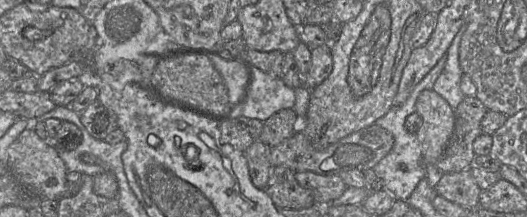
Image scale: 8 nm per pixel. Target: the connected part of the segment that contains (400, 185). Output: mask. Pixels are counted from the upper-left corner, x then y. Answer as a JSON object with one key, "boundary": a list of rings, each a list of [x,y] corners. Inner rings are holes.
{"boundary":[[[445,53],[432,70],[416,85],[408,99],[400,106],[393,106],[385,116],[377,119],[374,124],[388,130],[394,137],[392,150],[381,159],[372,169],[384,183],[384,190],[388,191],[395,200],[406,201],[415,190],[419,182],[426,177],[423,164],[422,150],[416,134],[409,133],[405,129],[406,118],[416,111],[416,101],[423,90],[433,89],[434,83],[443,71],[447,61]]]}

